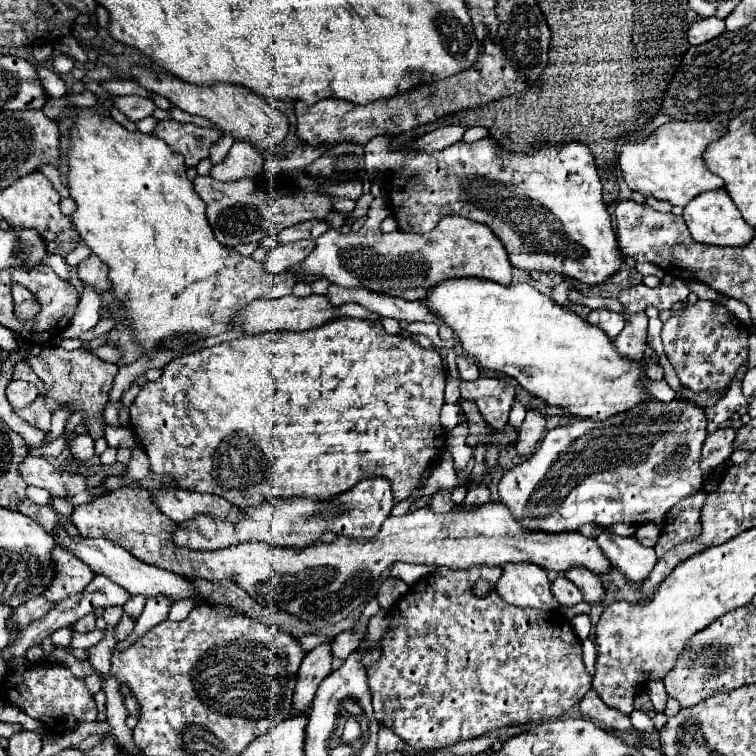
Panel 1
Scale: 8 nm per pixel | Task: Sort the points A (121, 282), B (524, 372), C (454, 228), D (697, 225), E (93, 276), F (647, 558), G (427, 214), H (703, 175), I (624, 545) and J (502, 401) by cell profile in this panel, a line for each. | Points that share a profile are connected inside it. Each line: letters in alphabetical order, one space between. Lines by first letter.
A
B
C
D
E
F I
G
H
J

